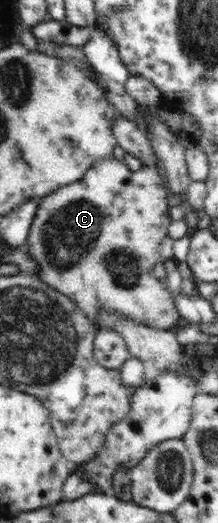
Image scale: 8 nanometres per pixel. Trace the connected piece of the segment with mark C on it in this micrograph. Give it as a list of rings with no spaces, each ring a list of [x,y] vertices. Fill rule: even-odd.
[[[113,155],[97,161],[77,183],[67,184],[39,199],[26,244],[28,254],[40,269],[36,275],[43,283],[70,297],[93,324],[101,309],[112,309],[137,324],[157,330],[173,331],[180,314],[169,292],[167,271],[161,259],[161,241],[172,222],[167,198],[166,177],[158,166],[131,171]]]

